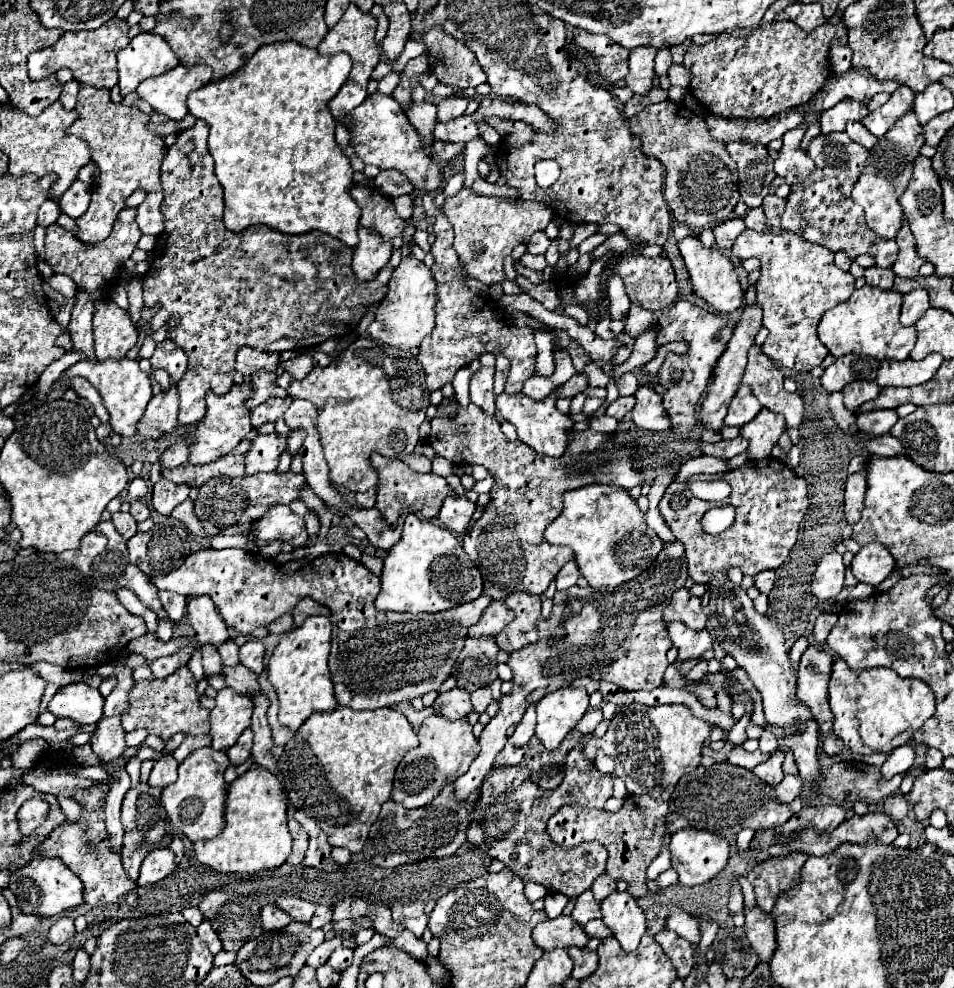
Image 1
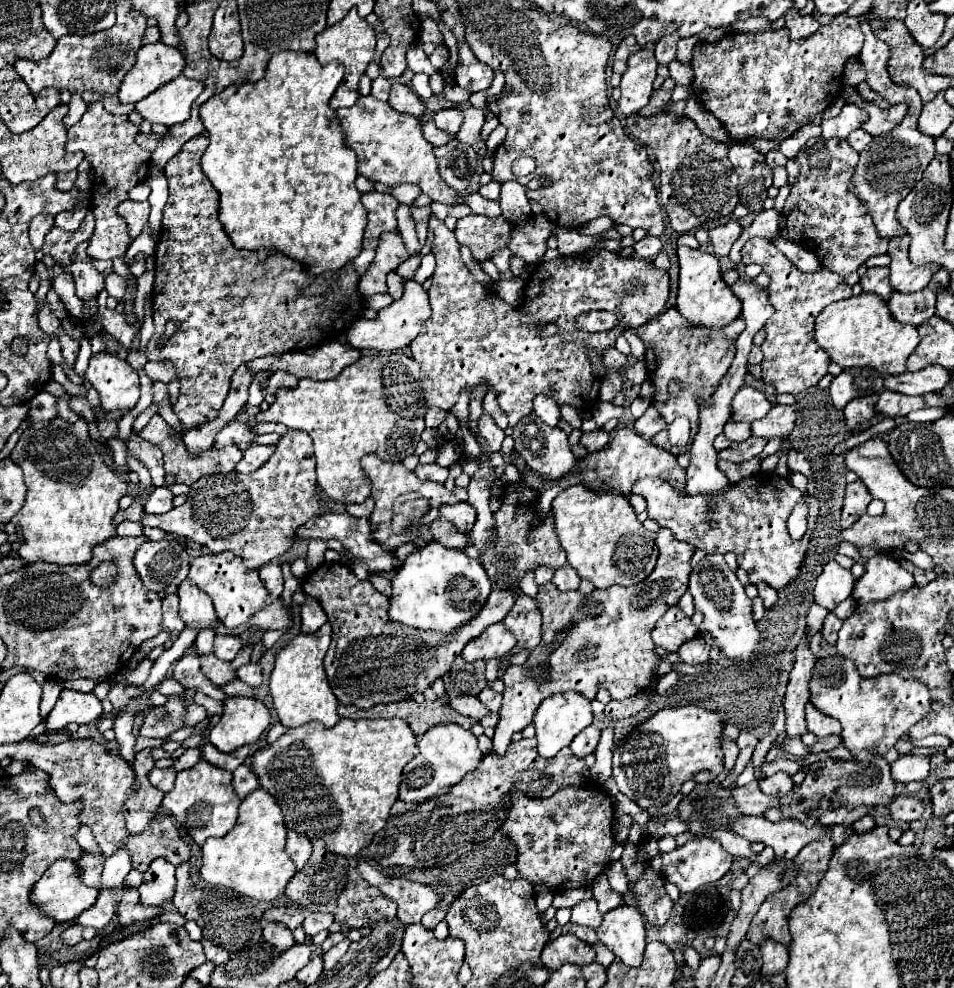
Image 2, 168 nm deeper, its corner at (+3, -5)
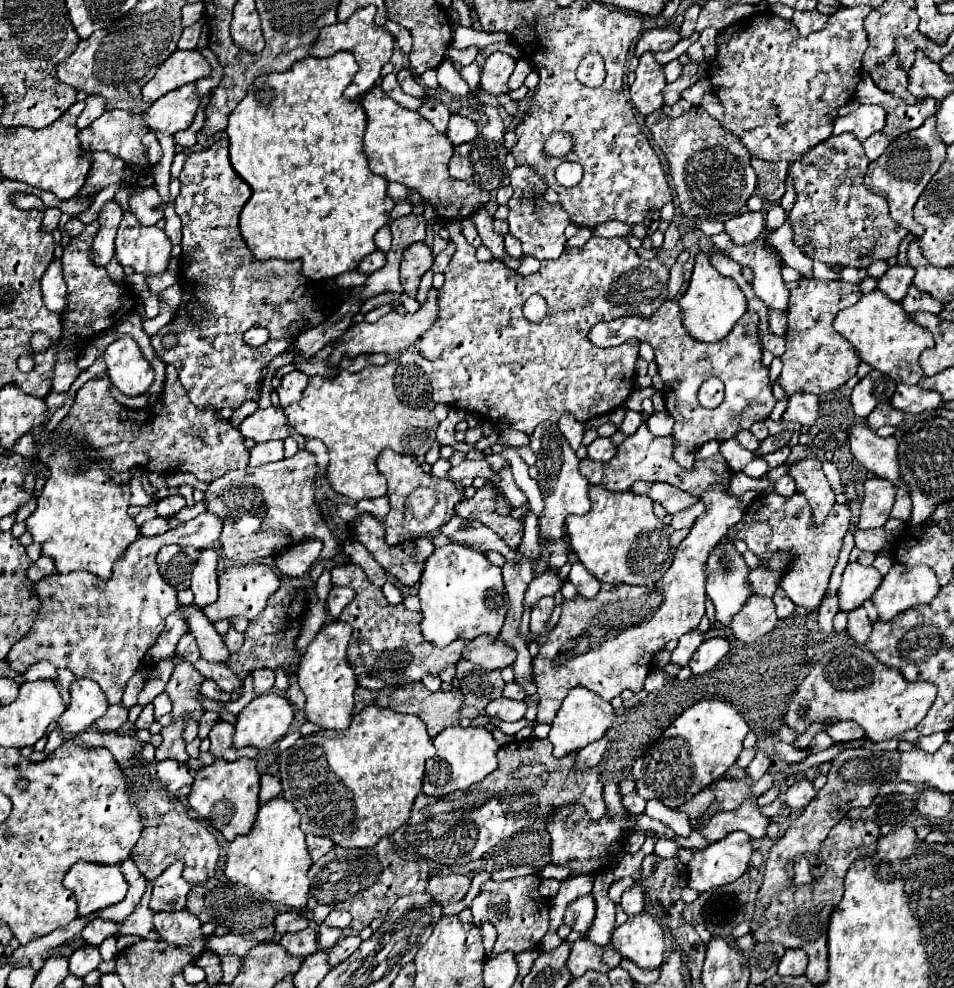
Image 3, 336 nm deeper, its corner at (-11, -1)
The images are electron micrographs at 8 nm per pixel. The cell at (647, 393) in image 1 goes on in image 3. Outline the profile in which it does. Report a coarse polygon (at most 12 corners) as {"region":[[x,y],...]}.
{"region":[[655,411],[647,427],[655,435],[671,435],[673,417]]}

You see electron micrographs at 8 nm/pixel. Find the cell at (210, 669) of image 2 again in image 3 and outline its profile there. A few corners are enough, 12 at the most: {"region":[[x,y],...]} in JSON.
{"region":[[195,605],[183,607],[205,661],[227,663],[223,637]]}

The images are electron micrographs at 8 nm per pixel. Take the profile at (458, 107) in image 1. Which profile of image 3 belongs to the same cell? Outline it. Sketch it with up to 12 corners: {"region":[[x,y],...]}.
{"region":[[451,115],[447,137],[453,145],[467,143],[479,133],[477,125]]}

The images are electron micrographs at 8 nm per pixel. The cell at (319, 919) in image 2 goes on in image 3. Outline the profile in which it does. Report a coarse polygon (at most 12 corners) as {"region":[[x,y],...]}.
{"region":[[331,911],[323,923],[329,927],[351,925],[347,911]]}

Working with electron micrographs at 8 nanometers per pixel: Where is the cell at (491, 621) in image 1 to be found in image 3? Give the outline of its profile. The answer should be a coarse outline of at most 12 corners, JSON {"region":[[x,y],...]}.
{"region":[[475,637],[463,649],[483,669],[513,665],[515,649],[503,645],[501,637]]}

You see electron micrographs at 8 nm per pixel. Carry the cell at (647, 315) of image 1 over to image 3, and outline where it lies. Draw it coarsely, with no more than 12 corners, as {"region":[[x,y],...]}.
{"region":[[625,409],[621,431],[631,435],[643,423],[641,413]]}

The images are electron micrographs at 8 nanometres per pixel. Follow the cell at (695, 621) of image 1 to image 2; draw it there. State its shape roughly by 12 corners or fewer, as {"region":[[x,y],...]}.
{"region":[[675,605],[653,629],[655,645],[677,651],[699,629]]}

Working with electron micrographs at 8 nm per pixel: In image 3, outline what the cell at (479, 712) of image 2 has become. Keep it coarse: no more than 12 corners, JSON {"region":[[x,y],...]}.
{"region":[[499,697],[485,707],[489,717],[519,721],[525,703]]}

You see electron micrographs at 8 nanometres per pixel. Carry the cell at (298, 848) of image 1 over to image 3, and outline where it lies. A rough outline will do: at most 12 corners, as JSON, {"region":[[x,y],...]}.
{"region":[[307,835],[311,861],[321,859],[331,847],[331,839]]}

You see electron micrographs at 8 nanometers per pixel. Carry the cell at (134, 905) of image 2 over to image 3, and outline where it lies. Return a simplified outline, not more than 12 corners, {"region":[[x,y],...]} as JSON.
{"region":[[187,909],[153,913],[153,925],[167,943],[203,951],[201,921]]}

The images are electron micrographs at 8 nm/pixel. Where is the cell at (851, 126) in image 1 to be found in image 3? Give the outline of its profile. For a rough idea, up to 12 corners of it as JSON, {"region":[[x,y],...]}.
{"region":[[881,131],[863,141],[871,161],[885,151],[889,137]]}

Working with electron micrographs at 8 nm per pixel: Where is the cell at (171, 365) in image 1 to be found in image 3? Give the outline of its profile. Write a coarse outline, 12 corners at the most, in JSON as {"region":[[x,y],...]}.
{"region":[[95,377],[59,423],[111,461],[211,483],[249,463],[239,429],[163,397],[125,409]]}

